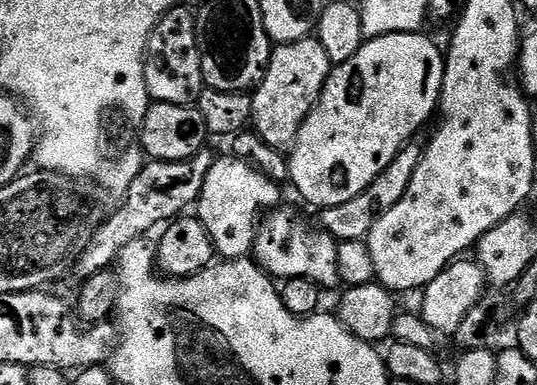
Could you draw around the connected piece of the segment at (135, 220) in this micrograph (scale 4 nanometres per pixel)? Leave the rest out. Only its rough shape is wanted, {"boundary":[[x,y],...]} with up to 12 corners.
{"boundary":[[216,155],[151,160],[76,260],[79,280],[198,203]]}

